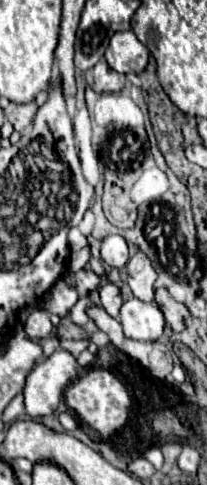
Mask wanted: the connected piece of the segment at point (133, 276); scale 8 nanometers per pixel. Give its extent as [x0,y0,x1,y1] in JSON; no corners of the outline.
[128,252,158,302]

